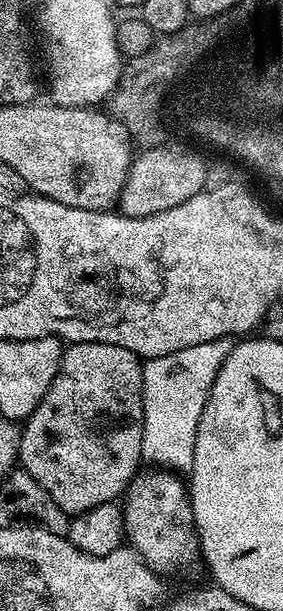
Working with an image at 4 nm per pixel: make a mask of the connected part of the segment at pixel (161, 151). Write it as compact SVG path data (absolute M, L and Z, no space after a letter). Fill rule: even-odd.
M172 142L161 148L146 149L133 159L120 191L120 215L146 218L162 214L162 210L170 210L170 206L182 206L186 198L194 198L194 194L204 191L209 180L203 158L188 148L179 148L178 145L180 144Z

